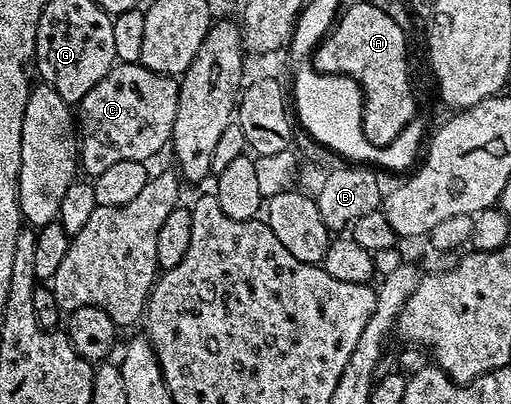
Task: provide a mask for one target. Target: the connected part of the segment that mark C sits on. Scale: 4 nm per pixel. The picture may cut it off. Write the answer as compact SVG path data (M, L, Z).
M117 63L78 104L80 168L95 178L121 160L149 161L171 141L179 83L139 63Z

